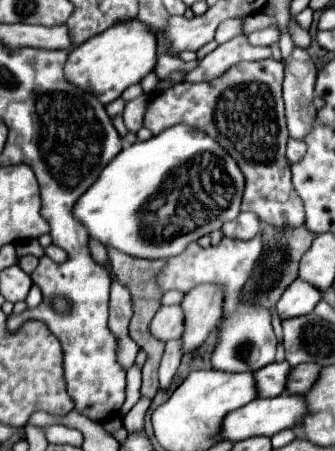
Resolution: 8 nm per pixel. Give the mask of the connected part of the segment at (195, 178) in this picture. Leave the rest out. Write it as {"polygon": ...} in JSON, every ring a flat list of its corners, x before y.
{"polygon":[[176,125,148,141,124,147,104,167,96,183,76,201,74,217,82,221,88,235,102,245,110,245,132,257,168,259,182,253,190,241,198,241,202,235,220,229,226,221,234,221,240,213,242,193,244,175,228,151,206,133,190,125]]}

